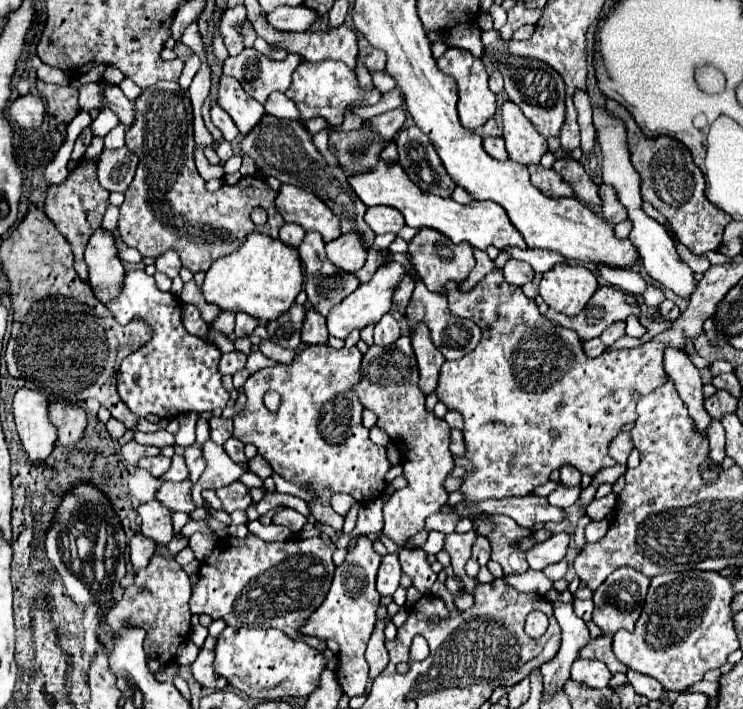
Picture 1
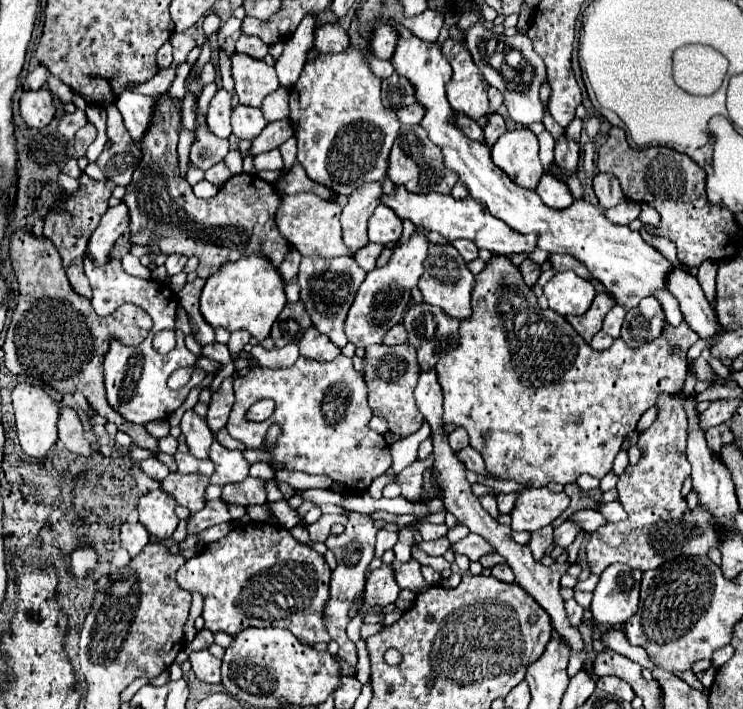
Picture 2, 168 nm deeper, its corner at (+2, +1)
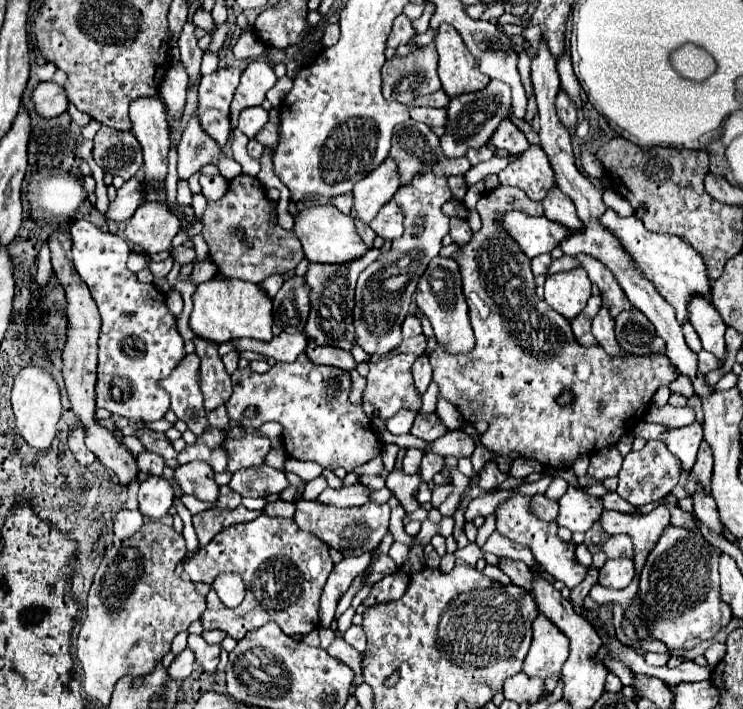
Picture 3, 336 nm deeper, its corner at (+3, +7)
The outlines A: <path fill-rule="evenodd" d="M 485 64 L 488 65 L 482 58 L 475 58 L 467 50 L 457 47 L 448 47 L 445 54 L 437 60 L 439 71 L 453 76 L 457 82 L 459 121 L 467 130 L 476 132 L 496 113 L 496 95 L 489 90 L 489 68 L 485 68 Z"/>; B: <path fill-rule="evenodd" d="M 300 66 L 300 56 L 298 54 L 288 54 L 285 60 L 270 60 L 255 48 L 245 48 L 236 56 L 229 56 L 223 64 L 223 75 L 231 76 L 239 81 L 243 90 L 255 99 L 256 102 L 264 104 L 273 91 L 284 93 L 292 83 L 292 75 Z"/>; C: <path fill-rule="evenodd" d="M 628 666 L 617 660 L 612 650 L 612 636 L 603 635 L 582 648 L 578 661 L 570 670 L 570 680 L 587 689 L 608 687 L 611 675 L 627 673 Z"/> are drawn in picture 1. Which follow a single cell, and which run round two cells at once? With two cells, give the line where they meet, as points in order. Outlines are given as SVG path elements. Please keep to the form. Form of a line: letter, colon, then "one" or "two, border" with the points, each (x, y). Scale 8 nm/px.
A: one
B: one
C: two, border (579, 657), (601, 661), (612, 674)

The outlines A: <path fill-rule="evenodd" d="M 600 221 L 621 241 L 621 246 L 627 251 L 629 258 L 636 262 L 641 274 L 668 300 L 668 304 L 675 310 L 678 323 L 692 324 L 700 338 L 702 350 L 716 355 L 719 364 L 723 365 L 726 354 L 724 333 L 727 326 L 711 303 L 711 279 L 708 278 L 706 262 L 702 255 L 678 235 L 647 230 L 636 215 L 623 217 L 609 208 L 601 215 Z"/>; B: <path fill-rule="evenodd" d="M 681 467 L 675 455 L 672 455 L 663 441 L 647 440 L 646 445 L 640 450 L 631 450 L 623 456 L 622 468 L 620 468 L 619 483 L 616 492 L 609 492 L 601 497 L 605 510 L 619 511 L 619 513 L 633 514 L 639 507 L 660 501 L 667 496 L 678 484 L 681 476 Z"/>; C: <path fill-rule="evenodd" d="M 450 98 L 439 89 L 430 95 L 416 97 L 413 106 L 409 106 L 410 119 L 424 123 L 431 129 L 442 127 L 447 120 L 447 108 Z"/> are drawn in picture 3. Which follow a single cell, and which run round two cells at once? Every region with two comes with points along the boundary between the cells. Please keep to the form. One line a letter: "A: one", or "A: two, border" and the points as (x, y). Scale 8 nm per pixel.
A: two, border (710, 302), (700, 295), (694, 295), (687, 302), (687, 317), (689, 321)
B: two, border (616, 492), (627, 500), (637, 508)
C: two, border (413, 106), (424, 105), (446, 108)

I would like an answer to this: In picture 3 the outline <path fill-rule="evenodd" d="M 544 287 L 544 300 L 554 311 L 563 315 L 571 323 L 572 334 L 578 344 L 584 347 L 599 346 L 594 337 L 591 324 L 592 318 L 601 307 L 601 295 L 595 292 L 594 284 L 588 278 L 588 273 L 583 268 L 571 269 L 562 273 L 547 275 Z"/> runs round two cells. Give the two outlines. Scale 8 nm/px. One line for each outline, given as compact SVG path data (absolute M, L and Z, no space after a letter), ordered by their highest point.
M583 268L547 275L545 282L543 301L566 320L580 315L595 293L594 284Z
M595 292L590 296L586 308L580 315L569 320L571 323L572 334L574 335L574 338L576 338L576 342L584 347L599 346L599 343L596 342L596 338L592 333L591 324L592 318L594 318L596 313L600 310L601 303L601 295L598 292Z

